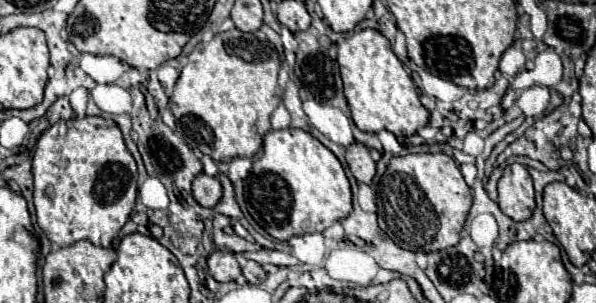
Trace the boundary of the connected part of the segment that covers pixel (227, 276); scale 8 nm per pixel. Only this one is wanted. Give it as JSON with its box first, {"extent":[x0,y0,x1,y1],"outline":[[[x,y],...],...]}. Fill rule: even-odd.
{"extent":[207,250,241,282],"outline":[[[215,250],[207,258],[207,266],[209,266],[209,274],[217,282],[231,282],[237,276],[241,276],[241,268],[239,268],[239,262],[237,262],[237,258],[235,258],[233,252]]]}

